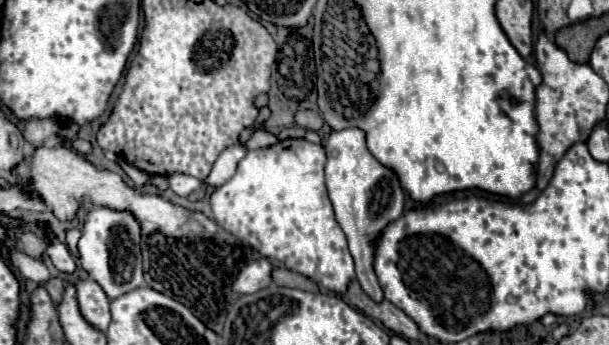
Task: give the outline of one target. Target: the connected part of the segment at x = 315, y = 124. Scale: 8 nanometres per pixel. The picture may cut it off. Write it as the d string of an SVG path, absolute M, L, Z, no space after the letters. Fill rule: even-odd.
M301 110L295 114L295 122L297 126L301 128L307 128L307 130L321 130L323 126L323 118L319 116L319 112L313 112L313 110Z

